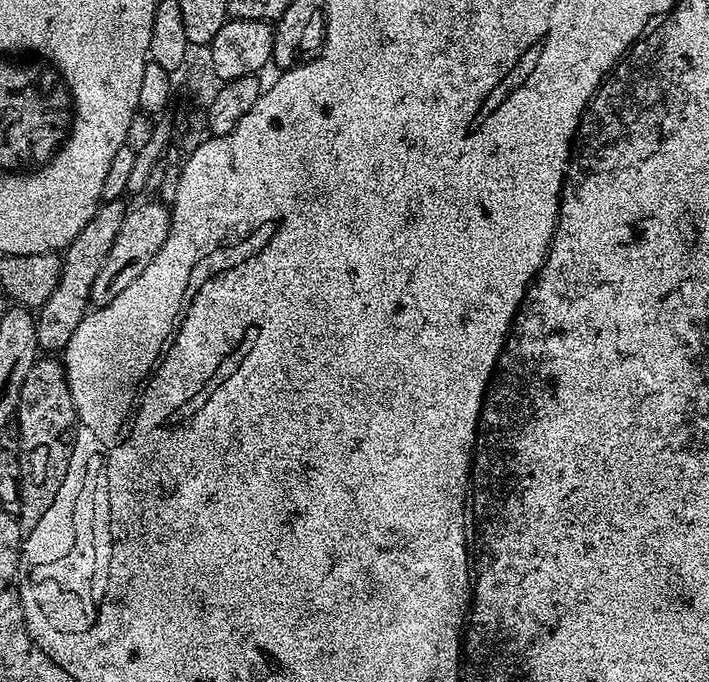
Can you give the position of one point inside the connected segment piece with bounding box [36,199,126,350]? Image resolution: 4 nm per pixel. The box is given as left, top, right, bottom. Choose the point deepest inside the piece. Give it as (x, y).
(82, 259)

